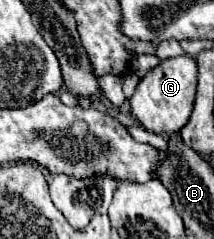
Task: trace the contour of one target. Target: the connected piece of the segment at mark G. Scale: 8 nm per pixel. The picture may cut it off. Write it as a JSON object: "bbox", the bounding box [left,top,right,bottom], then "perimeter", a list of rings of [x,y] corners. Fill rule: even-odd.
{"bbox":[130,53,198,135],"perimeter":[[[186,53],[160,61],[136,85],[136,93],[130,97],[132,115],[140,121],[140,125],[146,131],[162,133],[162,135],[178,133],[188,123],[188,117],[192,113],[192,107],[194,107],[196,77],[198,77],[196,59],[186,55]]]}

